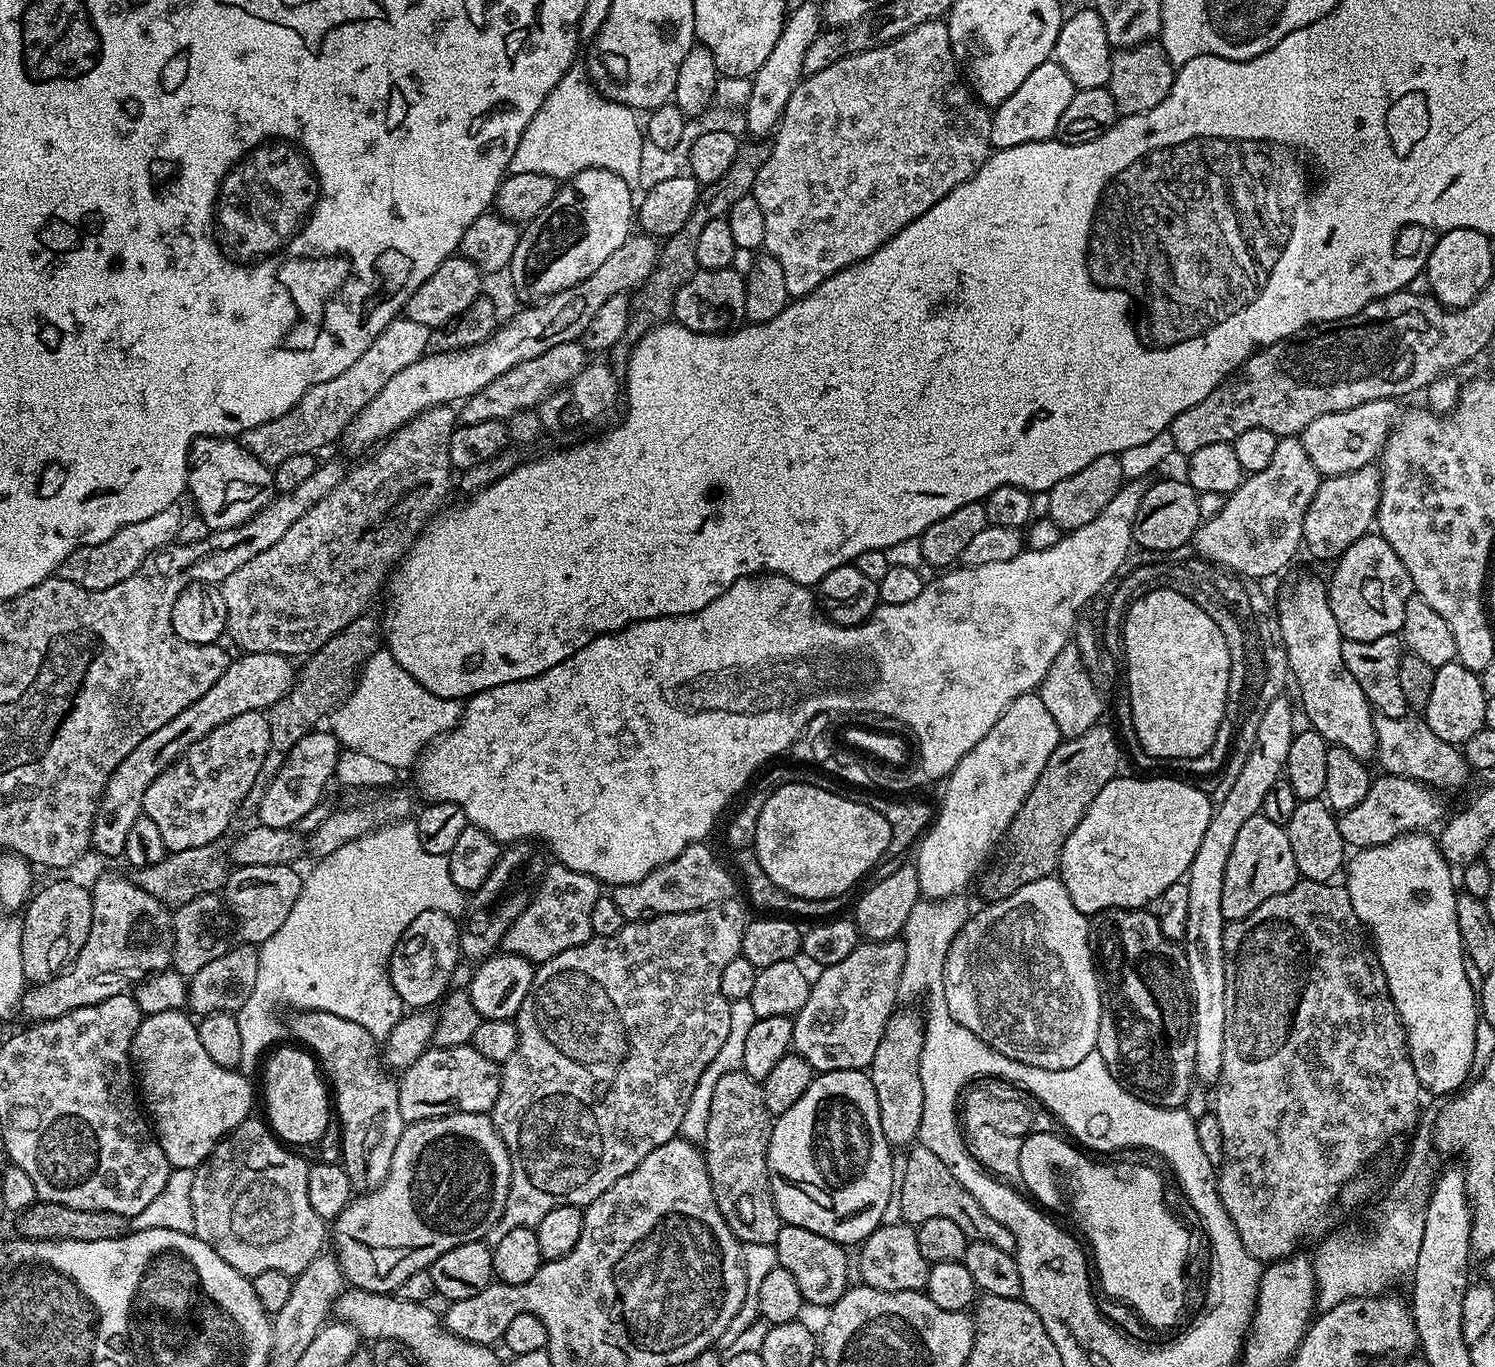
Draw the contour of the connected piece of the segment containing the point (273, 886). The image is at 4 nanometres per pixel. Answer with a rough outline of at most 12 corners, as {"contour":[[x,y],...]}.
{"contour":[[293,865],[239,866],[222,889],[239,939],[265,944],[298,902]]}

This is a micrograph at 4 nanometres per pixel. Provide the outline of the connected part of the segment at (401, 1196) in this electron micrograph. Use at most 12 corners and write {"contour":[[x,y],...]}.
{"contour":[[491,1115],[417,1120],[330,1224],[345,1281],[395,1293],[484,1240],[510,1194]]}

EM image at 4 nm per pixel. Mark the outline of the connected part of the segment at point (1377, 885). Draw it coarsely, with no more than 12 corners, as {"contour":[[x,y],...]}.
{"contour":[[1423,831],[1347,861],[1425,1093],[1472,1072],[1458,888]]}

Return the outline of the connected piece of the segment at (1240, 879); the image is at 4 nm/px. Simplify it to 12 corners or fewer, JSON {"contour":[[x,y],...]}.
{"contour":[[1264,815],[1238,830],[1222,914],[1246,918],[1298,883],[1294,850]]}

